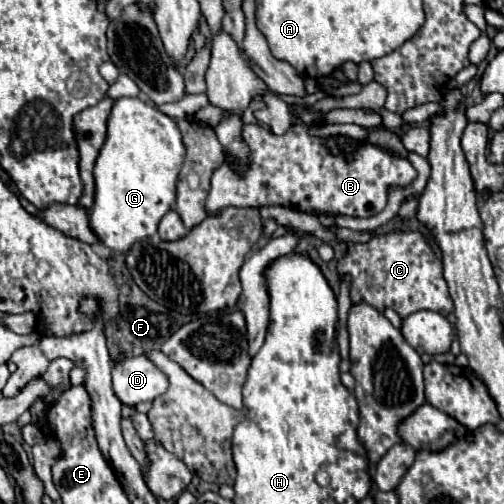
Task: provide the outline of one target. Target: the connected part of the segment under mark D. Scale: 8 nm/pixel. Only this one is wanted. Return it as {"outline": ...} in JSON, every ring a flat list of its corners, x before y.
{"outline":[[146,353,118,363,112,369,112,383,114,393,126,405,152,401,168,389,168,377,156,369]]}

